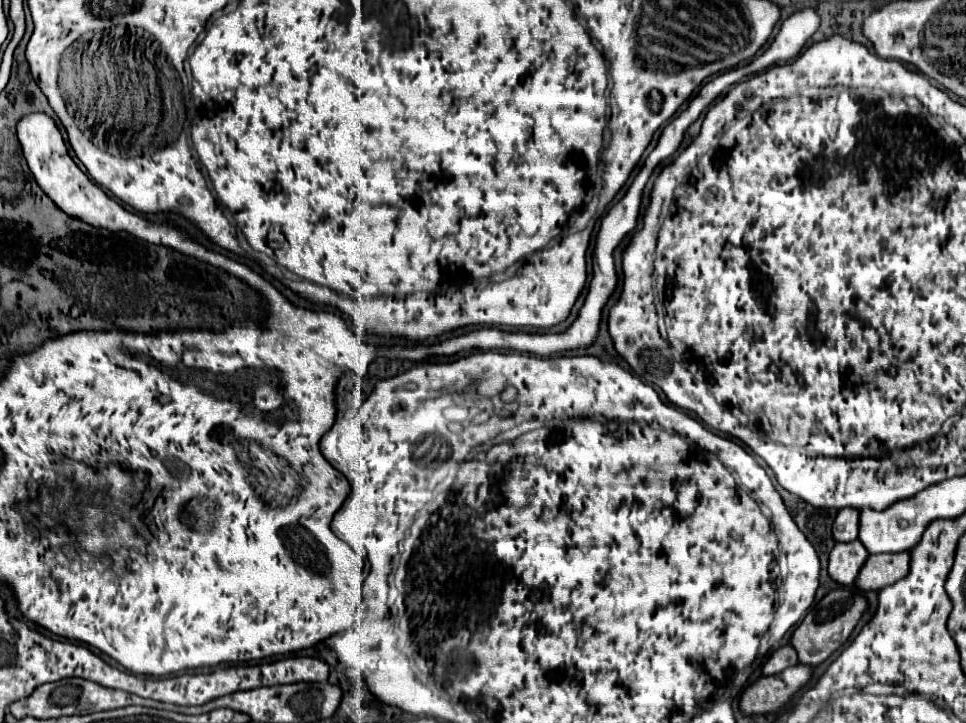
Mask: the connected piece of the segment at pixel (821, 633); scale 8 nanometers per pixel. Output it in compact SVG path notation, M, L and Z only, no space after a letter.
M836 588L828 592L810 612L806 618L800 622L800 626L792 632L790 636L790 646L798 654L798 664L804 666L818 666L824 660L828 660L842 644L850 638L854 626L862 618L866 610L866 598L858 590L848 590L848 588Z

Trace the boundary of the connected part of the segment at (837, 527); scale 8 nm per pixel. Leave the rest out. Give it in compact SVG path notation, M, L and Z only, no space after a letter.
M842 508L832 526L832 538L836 542L852 542L856 540L858 532L858 510L856 508Z

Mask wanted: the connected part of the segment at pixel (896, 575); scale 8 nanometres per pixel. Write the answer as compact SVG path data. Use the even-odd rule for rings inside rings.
M910 552L868 556L868 560L864 562L864 566L856 576L854 586L862 592L870 592L870 590L876 592L904 578L908 574L908 564L910 564Z

